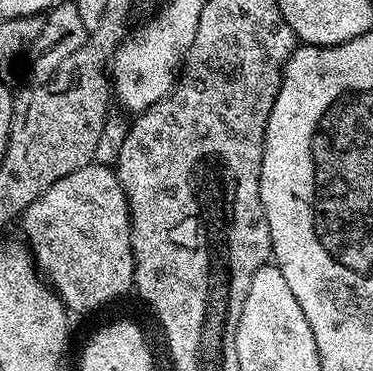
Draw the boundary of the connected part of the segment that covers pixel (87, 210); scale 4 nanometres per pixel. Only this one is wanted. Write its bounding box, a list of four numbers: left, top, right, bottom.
[19,162,134,314]

